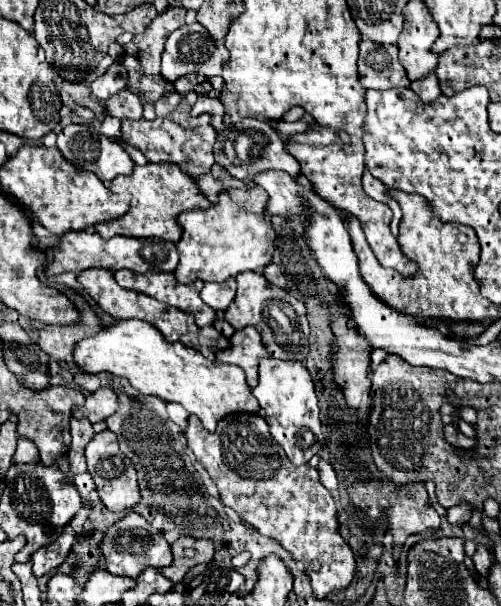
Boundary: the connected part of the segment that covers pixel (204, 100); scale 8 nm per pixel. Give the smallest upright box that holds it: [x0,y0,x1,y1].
[191,95,224,131]

